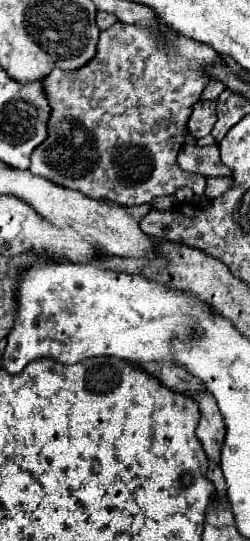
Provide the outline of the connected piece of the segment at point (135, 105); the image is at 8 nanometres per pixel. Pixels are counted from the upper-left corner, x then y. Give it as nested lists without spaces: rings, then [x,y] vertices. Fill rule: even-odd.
[[[158,18],[156,26],[160,26],[160,30],[164,30],[172,42],[176,42],[176,50],[164,50],[164,46],[156,42],[156,34],[152,34],[152,30],[144,30],[144,26],[116,22],[108,30],[100,32],[96,56],[84,64],[84,68],[66,72],[56,68],[46,76],[46,96],[52,106],[52,116],[48,122],[48,138],[32,152],[30,158],[28,170],[34,176],[48,178],[58,186],[78,190],[96,200],[114,200],[122,206],[146,204],[156,196],[174,194],[180,186],[188,186],[196,196],[204,196],[206,178],[202,174],[184,172],[176,162],[176,154],[188,138],[186,120],[190,106],[200,98],[208,84],[202,70],[206,64],[212,66],[218,54],[194,38],[174,34],[174,30],[164,26],[164,22]]]

